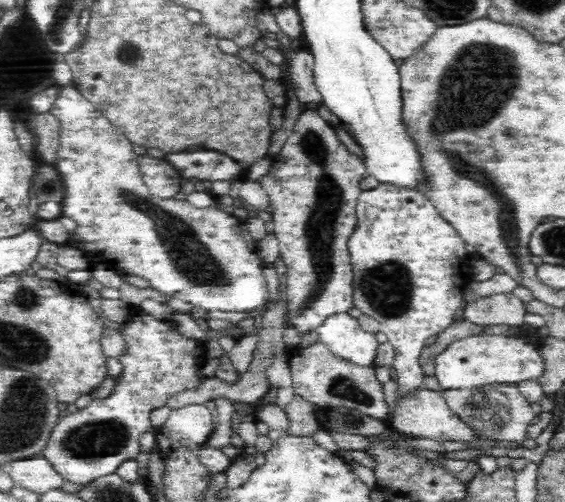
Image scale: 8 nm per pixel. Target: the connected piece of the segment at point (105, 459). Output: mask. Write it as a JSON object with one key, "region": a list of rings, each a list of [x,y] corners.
{"region":[[[138,308],[131,309],[129,319],[122,324],[119,331],[128,345],[128,349],[118,357],[124,367],[119,376],[120,385],[116,385],[106,399],[95,399],[86,409],[79,409],[77,413],[62,414],[40,453],[63,481],[74,485],[86,485],[97,477],[114,473],[123,459],[138,455],[141,448],[140,435],[151,428],[150,412],[163,407],[168,396],[183,389],[193,388],[201,381],[196,375],[205,359],[202,340],[180,337],[175,326],[168,321],[157,320]]]}

